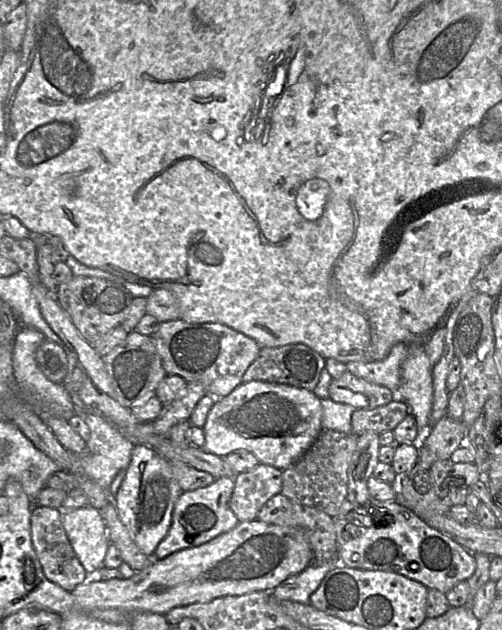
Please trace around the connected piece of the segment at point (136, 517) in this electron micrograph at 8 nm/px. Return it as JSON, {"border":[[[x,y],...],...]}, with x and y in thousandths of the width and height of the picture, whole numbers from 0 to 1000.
{"border":[[[267,708],[249,759],[233,784],[225,787],[225,800],[237,824],[287,879],[307,881],[311,868],[333,849],[349,798],[363,783],[331,727],[297,708]]]}

